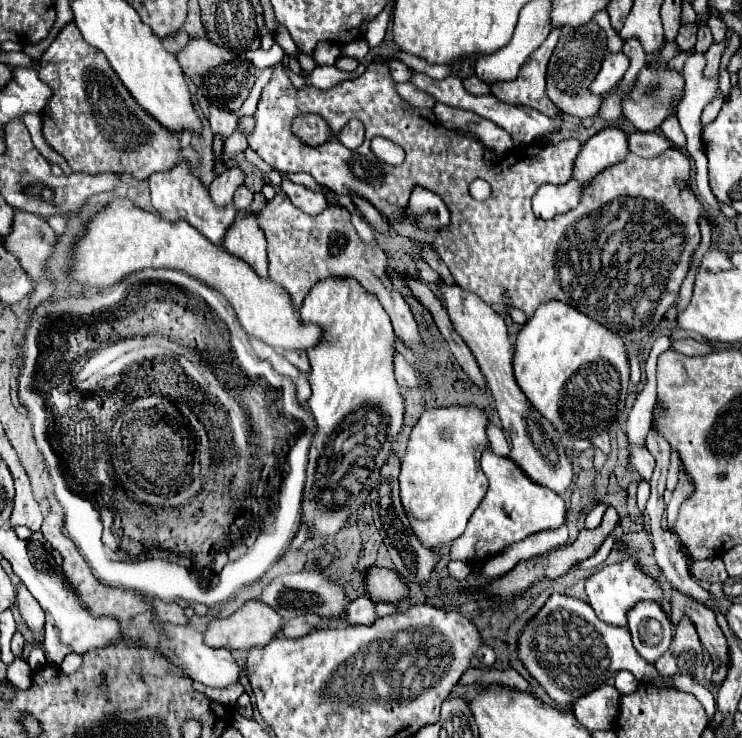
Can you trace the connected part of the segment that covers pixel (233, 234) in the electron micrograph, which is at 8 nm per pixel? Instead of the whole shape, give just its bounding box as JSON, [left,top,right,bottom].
[223,210,267,278]

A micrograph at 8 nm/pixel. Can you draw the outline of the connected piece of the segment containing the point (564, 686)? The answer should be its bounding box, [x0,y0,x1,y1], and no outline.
[519,592,675,706]

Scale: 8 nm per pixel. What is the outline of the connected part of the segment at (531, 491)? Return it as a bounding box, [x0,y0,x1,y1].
[451,450,567,564]

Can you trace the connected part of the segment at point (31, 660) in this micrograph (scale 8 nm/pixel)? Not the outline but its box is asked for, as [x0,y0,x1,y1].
[27,648,45,672]

